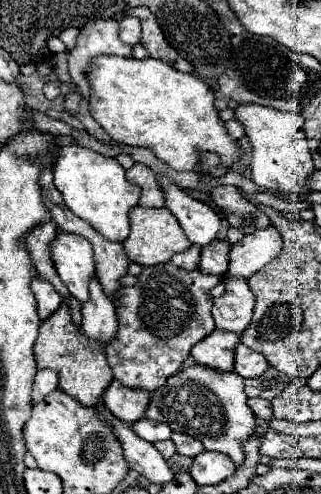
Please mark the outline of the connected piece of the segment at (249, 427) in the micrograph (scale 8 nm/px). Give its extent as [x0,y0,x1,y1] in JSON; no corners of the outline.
[147,365,257,467]

